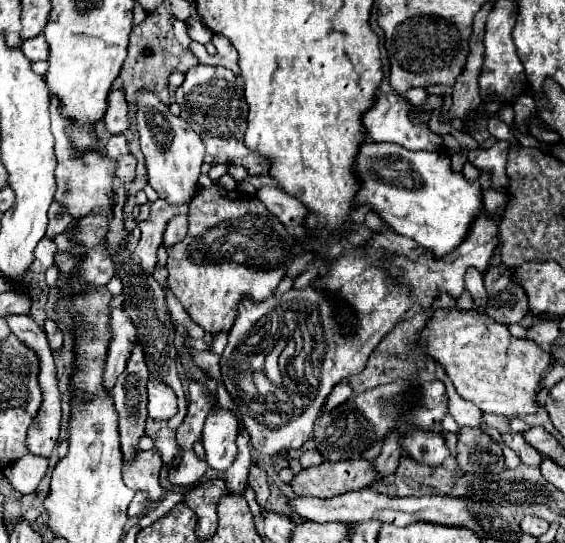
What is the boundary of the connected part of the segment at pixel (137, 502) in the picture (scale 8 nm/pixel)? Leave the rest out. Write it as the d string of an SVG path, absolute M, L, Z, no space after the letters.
M138 491L129 504L129 510L127 510L127 514L129 514L129 516L137 516L148 505L149 499L146 492Z

